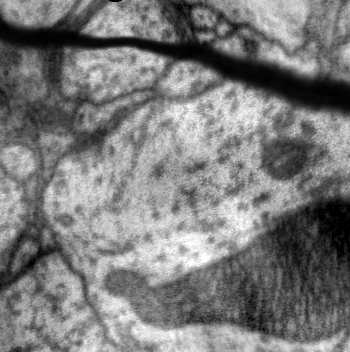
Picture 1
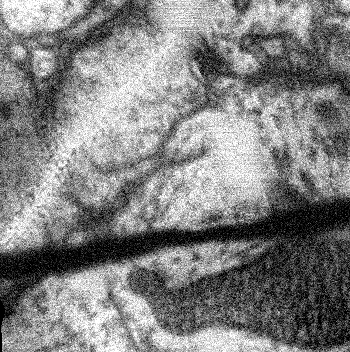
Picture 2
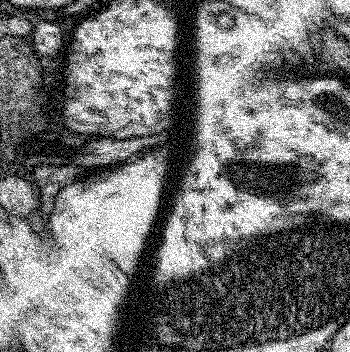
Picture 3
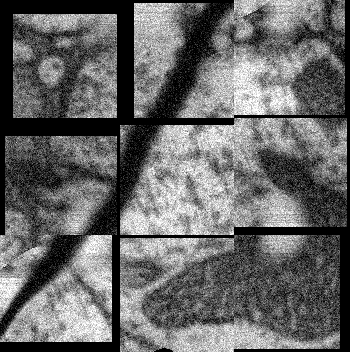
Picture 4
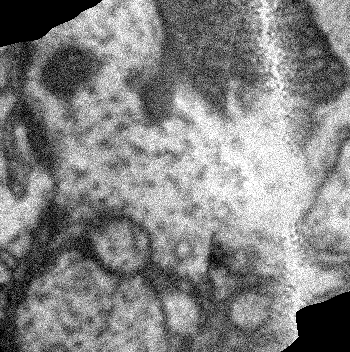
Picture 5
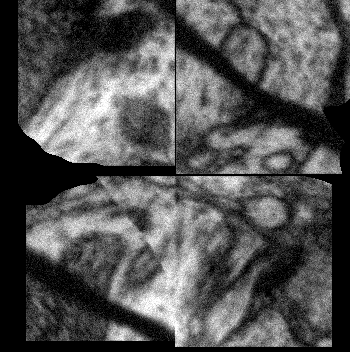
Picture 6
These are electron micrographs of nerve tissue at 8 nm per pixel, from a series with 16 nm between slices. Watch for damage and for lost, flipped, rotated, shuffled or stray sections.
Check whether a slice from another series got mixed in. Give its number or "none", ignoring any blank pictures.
none

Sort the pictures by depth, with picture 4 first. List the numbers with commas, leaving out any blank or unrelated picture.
4, 6, 5, 3, 2, 1

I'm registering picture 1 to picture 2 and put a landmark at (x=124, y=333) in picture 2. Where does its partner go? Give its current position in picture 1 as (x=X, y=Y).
(x=99, y=330)

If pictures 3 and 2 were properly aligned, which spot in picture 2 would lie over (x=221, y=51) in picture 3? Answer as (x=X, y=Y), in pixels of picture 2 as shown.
(x=242, y=34)

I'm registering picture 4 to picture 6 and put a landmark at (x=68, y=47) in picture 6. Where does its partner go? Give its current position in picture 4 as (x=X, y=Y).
(x=330, y=211)

